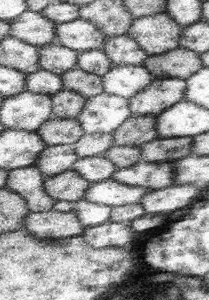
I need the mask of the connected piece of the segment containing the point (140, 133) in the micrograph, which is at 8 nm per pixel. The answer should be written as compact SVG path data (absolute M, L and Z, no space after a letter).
M131 115L117 130L115 145L143 145L157 138L157 115Z

